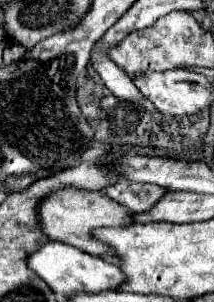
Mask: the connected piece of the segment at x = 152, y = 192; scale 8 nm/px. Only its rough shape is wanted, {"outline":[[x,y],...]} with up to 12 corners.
{"outline":[[118,179],[104,191],[130,211],[148,211],[164,193],[158,185]]}

